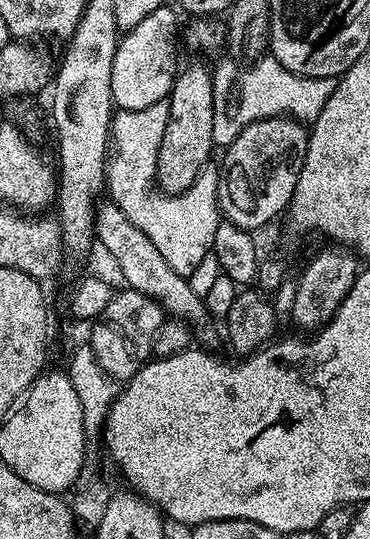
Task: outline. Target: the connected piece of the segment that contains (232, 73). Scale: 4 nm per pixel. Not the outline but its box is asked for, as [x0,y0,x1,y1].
[212,54,336,122]

